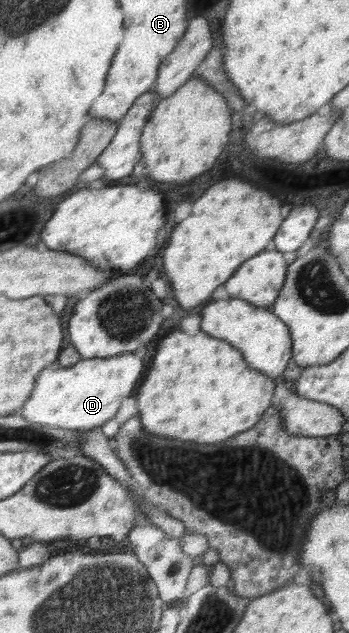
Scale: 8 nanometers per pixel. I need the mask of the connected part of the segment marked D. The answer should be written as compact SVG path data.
M137 353L81 358L73 367L43 371L43 375L39 375L39 387L35 385L19 414L33 423L66 430L91 430L103 426L117 415L121 402L132 396L141 373L143 359Z

